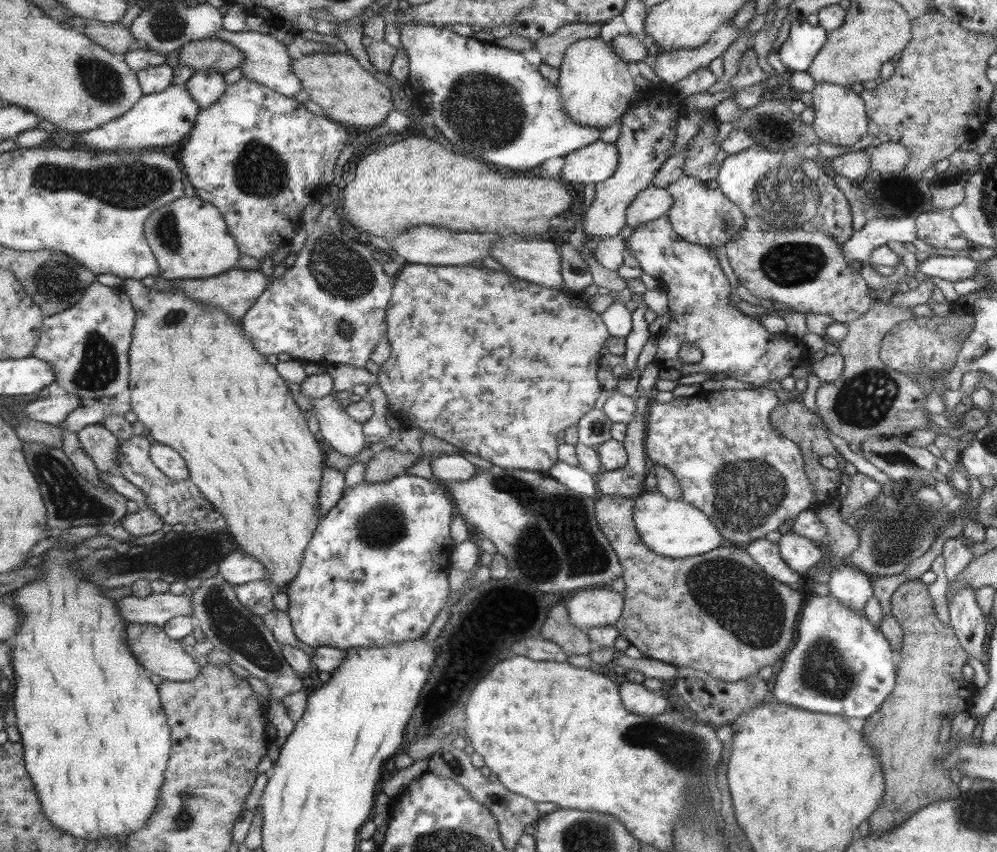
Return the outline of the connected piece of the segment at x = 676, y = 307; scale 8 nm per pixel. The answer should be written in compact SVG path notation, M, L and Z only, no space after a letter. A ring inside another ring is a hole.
M666 215L635 227L624 242L624 252L638 261L639 268L645 274L649 274L659 282L668 298L668 312L670 312L671 319L665 324L665 330L657 335L656 352L653 359L661 369L671 368L671 370L677 370L682 376L695 374L695 372L708 372L712 375L723 372L727 378L738 380L757 389L765 387L768 382L779 383L785 376L791 374L793 368L800 366L804 359L808 358L809 352L800 339L790 337L785 333L772 335L761 324L757 328L757 320L743 314L738 306L733 306L731 286L725 274L721 272L715 254L707 247L683 241L674 233ZM683 344L701 350L702 357L699 362L685 363L677 357L677 352Z

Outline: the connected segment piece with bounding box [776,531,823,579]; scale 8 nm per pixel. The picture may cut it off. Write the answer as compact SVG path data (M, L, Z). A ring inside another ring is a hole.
M791 531L782 534L776 545L780 557L788 564L788 567L805 579L811 566L818 565L823 556L822 547Z

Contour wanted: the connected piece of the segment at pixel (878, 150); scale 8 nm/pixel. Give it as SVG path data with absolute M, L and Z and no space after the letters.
M895 142L879 143L876 146L868 145L862 148L868 156L870 169L880 173L890 173L901 170L907 162L906 148Z

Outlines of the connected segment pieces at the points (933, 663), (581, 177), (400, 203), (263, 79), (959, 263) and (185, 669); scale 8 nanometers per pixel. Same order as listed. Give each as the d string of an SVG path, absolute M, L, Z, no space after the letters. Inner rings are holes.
M920 580L905 582L890 596L890 614L899 623L903 635L902 646L896 655L897 679L894 690L862 726L863 740L874 750L874 756L882 765L883 780L887 780L883 802L868 820L868 830L873 834L889 832L919 808L939 798L957 799L959 794L958 785L951 782L947 769L940 766L937 735L943 720L951 720L969 708L972 703L969 696L975 688L961 678L961 666L968 664L970 656L958 643L954 629L935 617L927 586Z
M597 140L566 154L558 178L565 182L599 183L609 178L617 166L618 154L612 143Z
M427 138L401 140L357 162L357 178L344 185L342 198L343 220L361 240L363 236L381 236L387 240L395 240L399 234L419 224L445 226L461 232L477 232L477 228L483 228L481 232L497 232L495 228L505 228L505 232L501 232L503 236L505 234L520 236L526 232L543 234L551 232L547 228L549 218L557 217L572 202L564 186L555 182L555 179L539 180L523 176L503 178L501 174L493 172L489 164L457 156L449 150L443 150L439 144Z
M225 29L219 30L216 34L215 38L239 48L239 51L243 53L244 59L239 66L243 78L265 84L288 97L295 96L301 90L302 80L299 80L299 77L292 71L293 59L287 54L287 45L281 43L281 40L275 36L262 32L233 32Z
M965 253L957 256L931 256L922 261L917 269L925 276L937 276L941 280L957 282L971 279L976 274L978 263Z
M130 623L126 628L127 642L134 657L149 674L159 675L163 680L187 682L201 674L203 666L199 667L194 659L194 653L173 640L162 627L153 624Z

